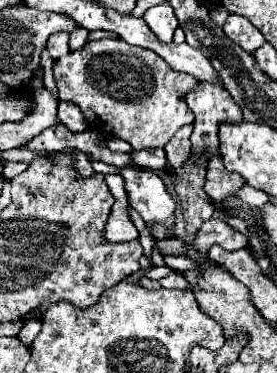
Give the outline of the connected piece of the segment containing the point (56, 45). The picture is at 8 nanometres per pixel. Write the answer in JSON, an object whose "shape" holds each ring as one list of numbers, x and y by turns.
{"shape":[[56,32,56,34,52,34,52,38,48,38,46,50,50,52,52,60,58,60,64,54,68,54,70,52,70,48,68,48,68,32]]}

